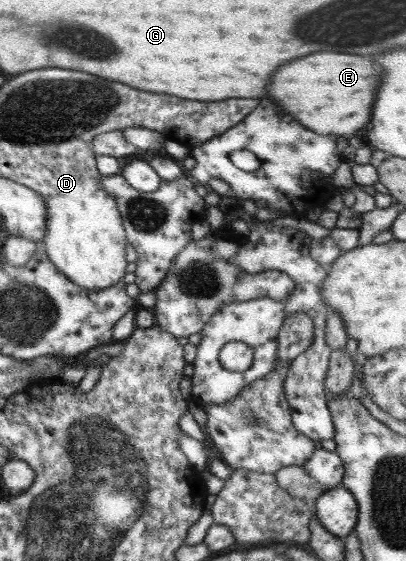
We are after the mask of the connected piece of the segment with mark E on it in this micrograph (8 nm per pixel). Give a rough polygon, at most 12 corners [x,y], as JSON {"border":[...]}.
{"border":[[312,53],[278,67],[268,95],[318,135],[368,123],[378,65]]}

